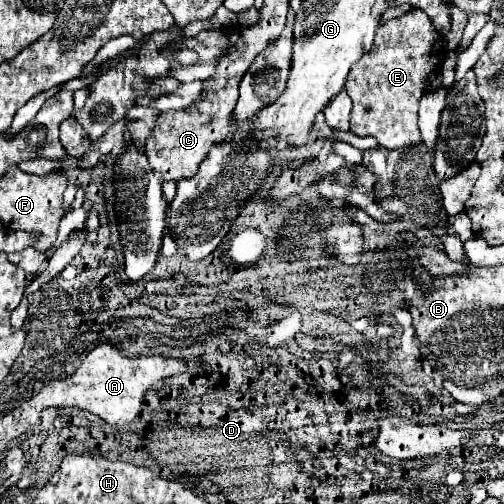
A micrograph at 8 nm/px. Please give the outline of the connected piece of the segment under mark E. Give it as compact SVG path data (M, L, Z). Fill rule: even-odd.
M411 8L403 16L379 26L373 50L351 66L345 82L345 90L353 100L351 132L357 136L373 136L379 146L389 150L421 144L417 108L425 82L437 74L439 64L443 62L443 50L435 50L439 38L441 34L419 8Z

